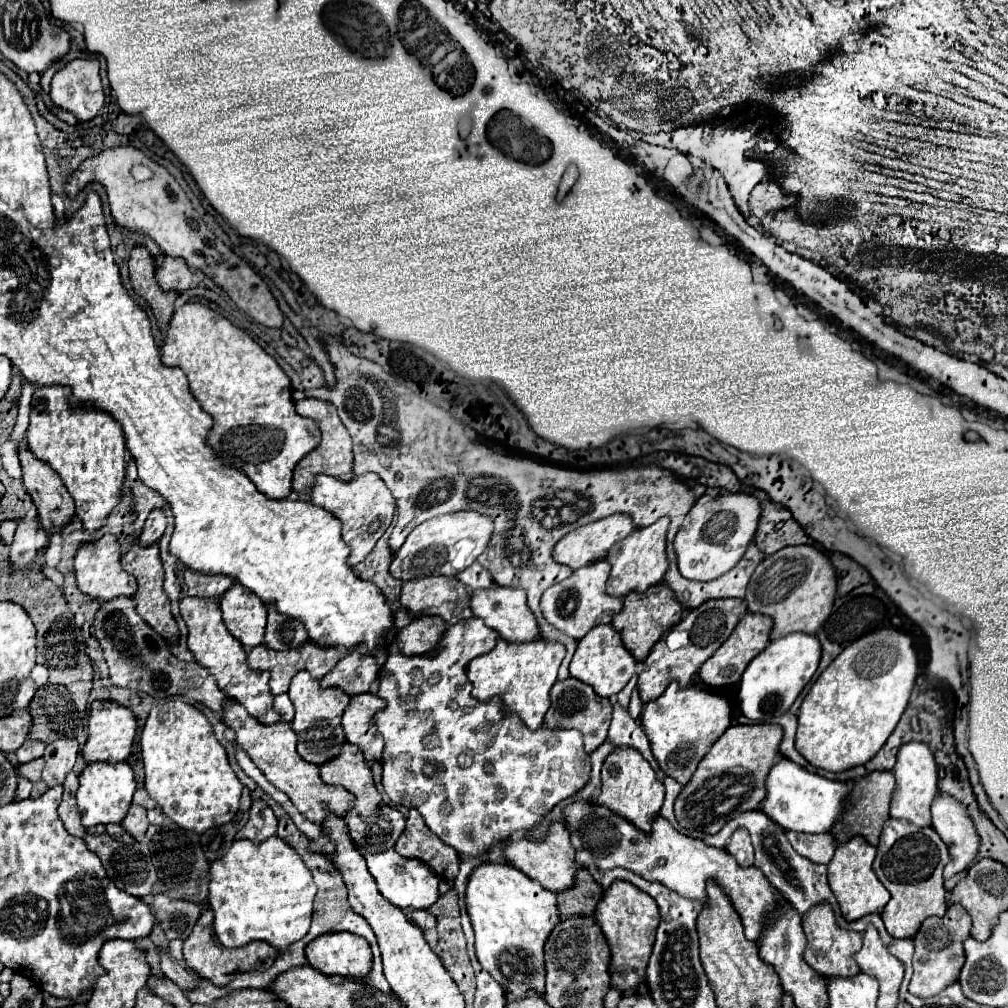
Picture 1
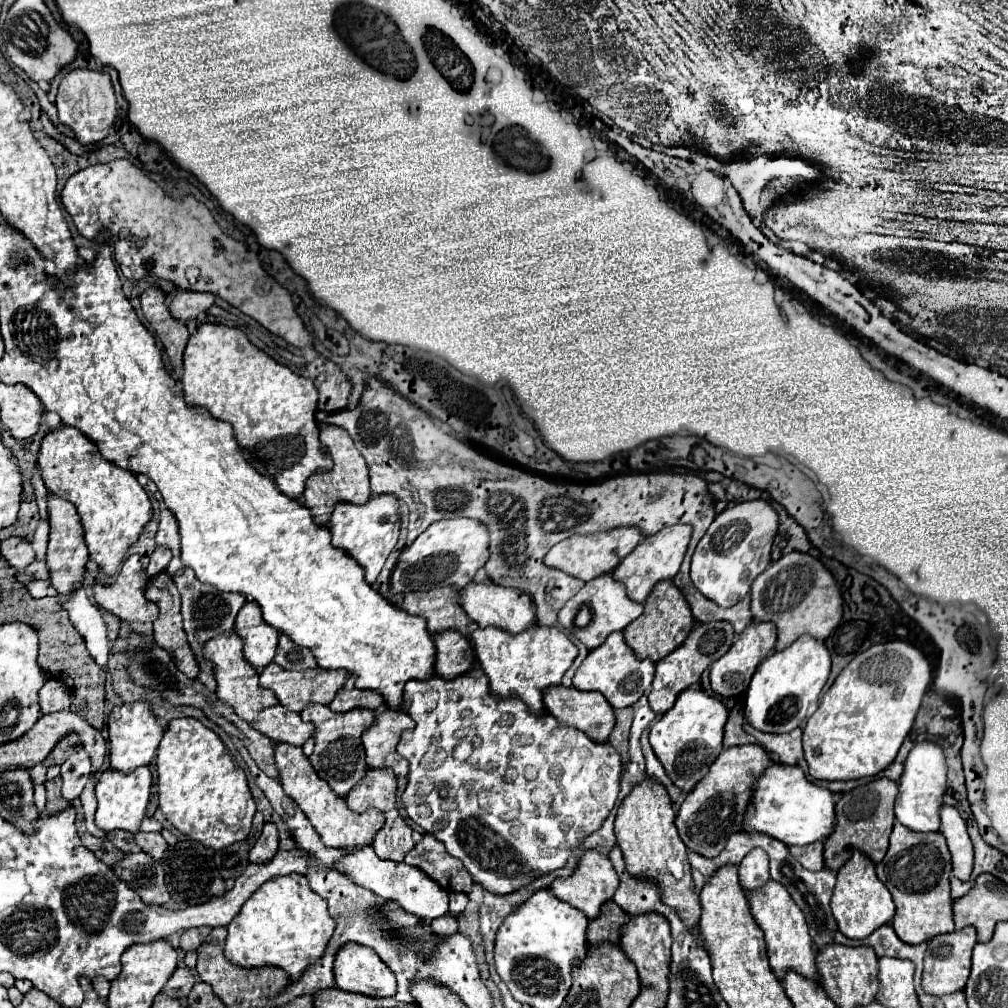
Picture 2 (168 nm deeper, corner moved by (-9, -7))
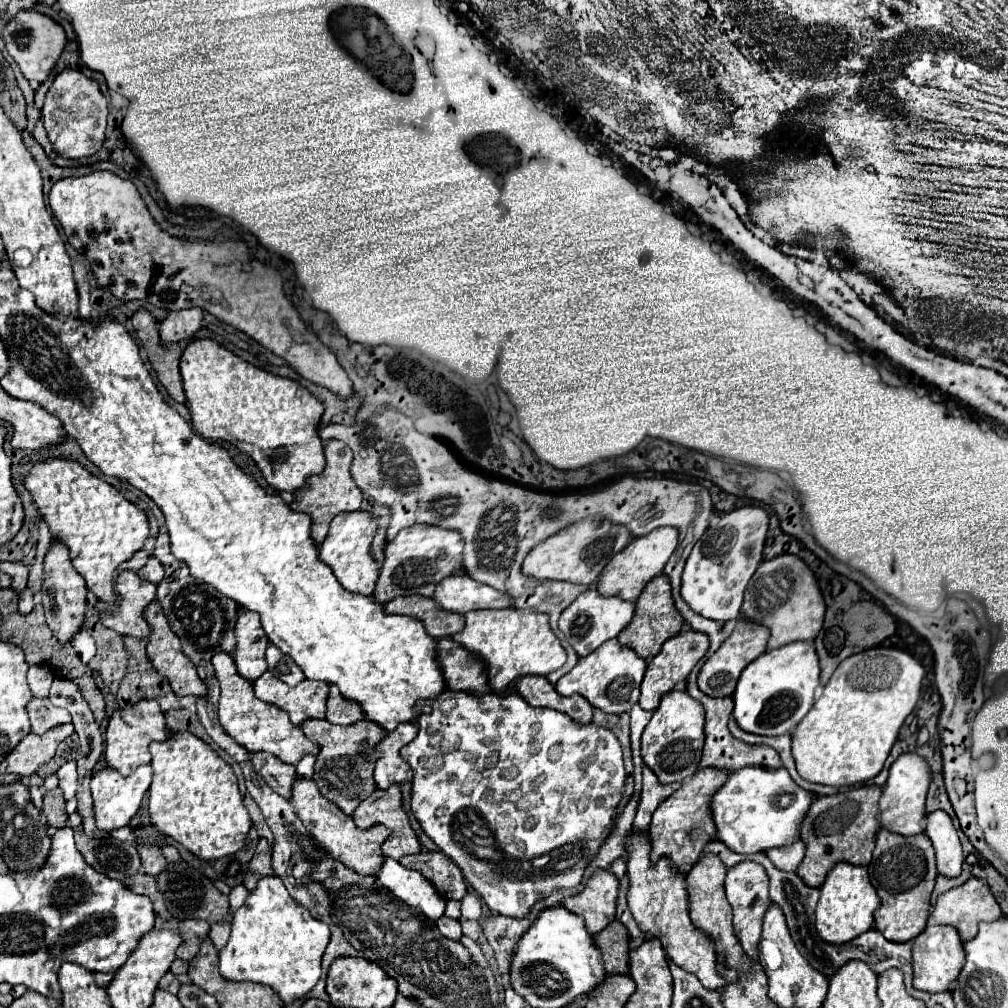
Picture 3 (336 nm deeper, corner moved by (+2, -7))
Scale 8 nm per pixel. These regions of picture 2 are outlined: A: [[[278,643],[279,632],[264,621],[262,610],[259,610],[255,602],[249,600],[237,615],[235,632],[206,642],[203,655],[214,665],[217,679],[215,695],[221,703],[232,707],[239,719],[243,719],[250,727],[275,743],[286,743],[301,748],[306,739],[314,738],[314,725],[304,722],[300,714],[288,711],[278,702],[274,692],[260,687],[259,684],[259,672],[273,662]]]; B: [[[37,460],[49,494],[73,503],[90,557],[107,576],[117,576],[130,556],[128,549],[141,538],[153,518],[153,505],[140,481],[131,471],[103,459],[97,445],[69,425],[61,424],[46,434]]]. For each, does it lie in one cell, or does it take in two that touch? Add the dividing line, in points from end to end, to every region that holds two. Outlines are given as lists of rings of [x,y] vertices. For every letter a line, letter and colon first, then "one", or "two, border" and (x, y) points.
A: two, border (234, 632), (242, 640), (243, 656), (259, 671)
B: one

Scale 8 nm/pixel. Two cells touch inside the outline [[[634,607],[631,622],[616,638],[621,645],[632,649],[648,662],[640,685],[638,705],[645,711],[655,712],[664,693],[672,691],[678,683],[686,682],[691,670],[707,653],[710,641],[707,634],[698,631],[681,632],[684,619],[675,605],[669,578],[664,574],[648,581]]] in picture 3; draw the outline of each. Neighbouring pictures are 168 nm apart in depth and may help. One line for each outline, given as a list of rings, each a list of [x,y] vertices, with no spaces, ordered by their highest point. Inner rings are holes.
[[[662,574],[650,579],[634,607],[635,612],[631,622],[621,630],[621,633],[616,638],[621,645],[632,649],[637,655],[648,661],[661,651],[665,641],[675,637],[682,631],[681,626],[684,623],[684,619],[675,605],[669,578]]]
[[[694,630],[679,632],[675,637],[665,641],[661,651],[647,661],[648,665],[640,685],[638,705],[645,711],[655,712],[663,694],[672,691],[678,683],[686,682],[690,675],[689,673],[697,665],[697,662],[705,656],[709,646],[710,641],[707,634]]]

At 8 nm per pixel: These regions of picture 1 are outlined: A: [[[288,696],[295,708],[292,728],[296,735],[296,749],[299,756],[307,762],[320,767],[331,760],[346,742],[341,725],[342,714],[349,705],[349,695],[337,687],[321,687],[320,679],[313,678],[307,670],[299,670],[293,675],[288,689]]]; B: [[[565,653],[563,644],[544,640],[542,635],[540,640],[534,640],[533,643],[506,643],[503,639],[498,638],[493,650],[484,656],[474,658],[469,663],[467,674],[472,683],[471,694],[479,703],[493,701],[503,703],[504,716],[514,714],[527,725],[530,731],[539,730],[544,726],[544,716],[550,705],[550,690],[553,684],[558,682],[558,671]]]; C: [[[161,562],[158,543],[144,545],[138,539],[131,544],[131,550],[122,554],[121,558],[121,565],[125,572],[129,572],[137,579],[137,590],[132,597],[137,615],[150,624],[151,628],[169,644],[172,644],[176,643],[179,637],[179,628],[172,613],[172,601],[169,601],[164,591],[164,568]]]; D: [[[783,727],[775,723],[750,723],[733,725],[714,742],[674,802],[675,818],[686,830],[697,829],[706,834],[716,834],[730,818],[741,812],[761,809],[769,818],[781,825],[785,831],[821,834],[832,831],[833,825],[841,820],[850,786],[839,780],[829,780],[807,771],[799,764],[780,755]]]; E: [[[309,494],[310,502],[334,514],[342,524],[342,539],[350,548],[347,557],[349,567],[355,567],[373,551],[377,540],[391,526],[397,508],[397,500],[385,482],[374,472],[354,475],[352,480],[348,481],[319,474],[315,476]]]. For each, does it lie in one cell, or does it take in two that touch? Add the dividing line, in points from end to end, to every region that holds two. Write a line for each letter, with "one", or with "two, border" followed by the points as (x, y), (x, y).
A: one
B: one
C: one
D: two, border (781, 756), (766, 775), (766, 796), (759, 804), (760, 808)
E: one

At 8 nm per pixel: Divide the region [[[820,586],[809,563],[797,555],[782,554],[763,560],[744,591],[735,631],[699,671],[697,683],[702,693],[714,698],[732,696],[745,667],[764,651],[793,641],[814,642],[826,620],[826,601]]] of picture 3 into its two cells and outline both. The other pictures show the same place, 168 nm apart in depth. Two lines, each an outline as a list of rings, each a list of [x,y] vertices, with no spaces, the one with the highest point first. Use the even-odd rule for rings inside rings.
[[[782,554],[763,560],[758,569],[755,570],[755,574],[751,576],[751,580],[744,591],[740,616],[767,627],[767,630],[770,631],[767,650],[778,649],[778,647],[793,641],[814,642],[822,630],[824,620],[826,620],[826,601],[820,586],[821,583],[816,579],[809,563],[801,560],[797,555]]]
[[[744,617],[737,619],[736,626],[735,631],[729,637],[726,637],[723,644],[705,661],[705,665],[699,671],[697,679],[698,688],[708,697],[721,698],[732,696],[745,667],[767,650],[770,636],[770,631],[767,630],[767,627]]]

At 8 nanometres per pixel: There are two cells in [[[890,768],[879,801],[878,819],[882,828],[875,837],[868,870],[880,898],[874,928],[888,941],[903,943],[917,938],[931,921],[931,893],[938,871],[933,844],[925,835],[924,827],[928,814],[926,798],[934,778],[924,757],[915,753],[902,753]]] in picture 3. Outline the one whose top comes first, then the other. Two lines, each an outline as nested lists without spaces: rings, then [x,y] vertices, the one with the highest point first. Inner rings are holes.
[[[902,753],[891,765],[889,777],[883,785],[879,801],[879,820],[881,827],[898,835],[914,836],[924,833],[926,827],[926,798],[934,778],[931,768],[922,755]]]
[[[879,829],[868,870],[871,884],[880,898],[874,928],[888,941],[903,943],[917,938],[931,921],[931,893],[938,875],[935,851],[929,837],[925,832],[903,836]]]

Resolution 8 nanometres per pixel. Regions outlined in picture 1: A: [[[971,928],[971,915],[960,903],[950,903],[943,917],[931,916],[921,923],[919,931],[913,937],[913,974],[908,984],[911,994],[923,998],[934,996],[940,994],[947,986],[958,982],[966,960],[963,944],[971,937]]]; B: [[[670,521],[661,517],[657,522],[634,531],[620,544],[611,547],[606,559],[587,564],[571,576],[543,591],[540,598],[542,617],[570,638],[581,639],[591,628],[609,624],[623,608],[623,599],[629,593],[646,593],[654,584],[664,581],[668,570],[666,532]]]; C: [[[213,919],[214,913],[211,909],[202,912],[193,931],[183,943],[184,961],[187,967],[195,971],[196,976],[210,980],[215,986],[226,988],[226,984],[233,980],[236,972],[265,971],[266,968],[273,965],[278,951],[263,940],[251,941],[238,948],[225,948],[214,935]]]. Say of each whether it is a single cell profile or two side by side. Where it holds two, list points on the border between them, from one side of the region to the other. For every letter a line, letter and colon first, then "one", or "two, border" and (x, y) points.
A: one
B: two, border (606, 559), (610, 569), (605, 591), (622, 599)
C: one

